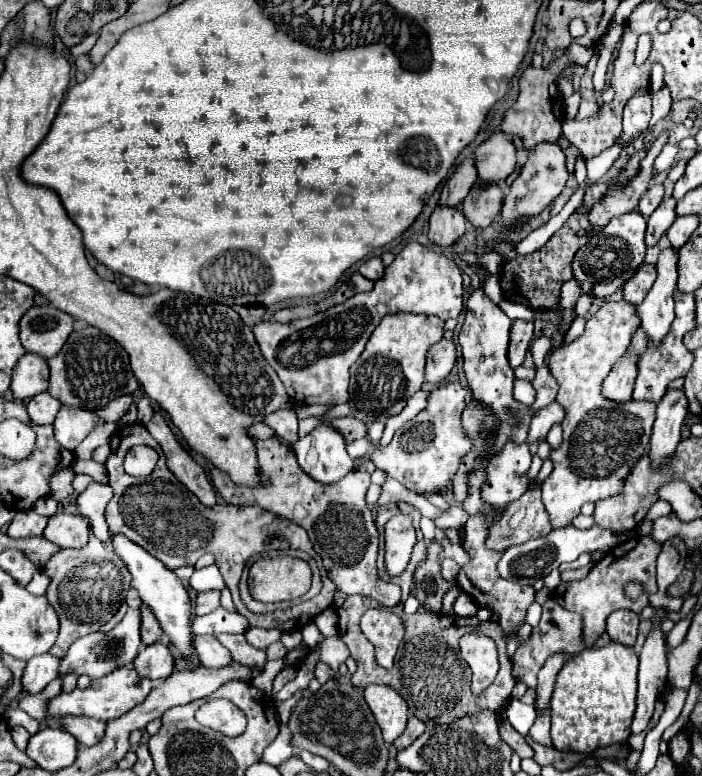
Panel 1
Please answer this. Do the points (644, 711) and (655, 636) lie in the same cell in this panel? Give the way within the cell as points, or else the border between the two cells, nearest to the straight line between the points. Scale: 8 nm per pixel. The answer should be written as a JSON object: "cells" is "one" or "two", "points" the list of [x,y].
{"cells":"one","points":[[642,706],[648,693]]}

